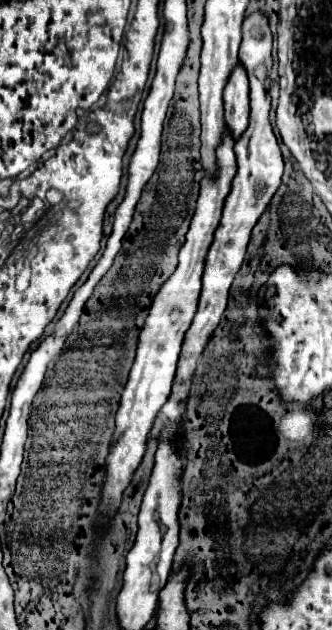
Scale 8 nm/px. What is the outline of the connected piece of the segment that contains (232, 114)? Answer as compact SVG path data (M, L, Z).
M241 64L233 70L225 86L223 100L225 100L225 122L229 136L237 140L247 130L249 124L249 80Z

